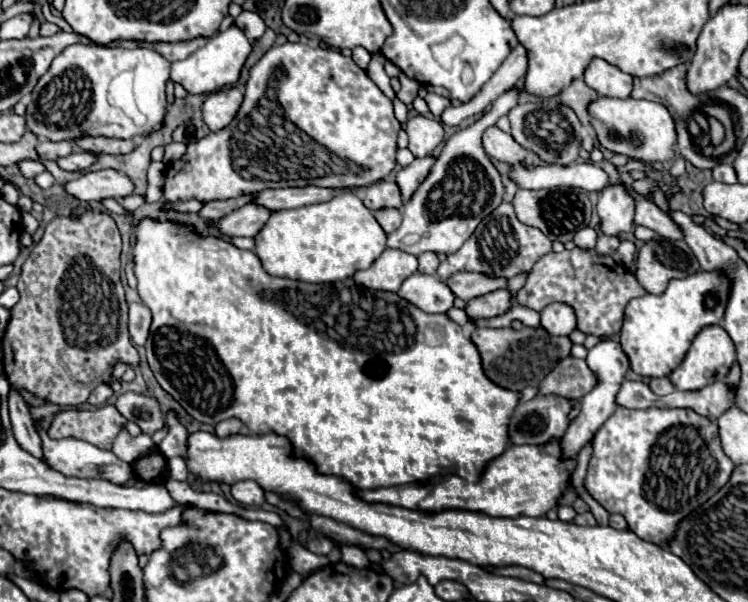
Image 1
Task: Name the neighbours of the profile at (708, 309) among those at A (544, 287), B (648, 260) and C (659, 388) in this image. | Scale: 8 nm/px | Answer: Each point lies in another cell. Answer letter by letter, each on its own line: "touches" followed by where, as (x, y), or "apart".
A: touches (624, 312)
B: touches (670, 280)
C: touches (659, 377)

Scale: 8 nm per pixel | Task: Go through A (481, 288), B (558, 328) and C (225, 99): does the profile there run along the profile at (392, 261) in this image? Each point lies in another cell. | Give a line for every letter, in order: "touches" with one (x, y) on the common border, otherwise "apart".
A: apart
B: apart
C: apart

